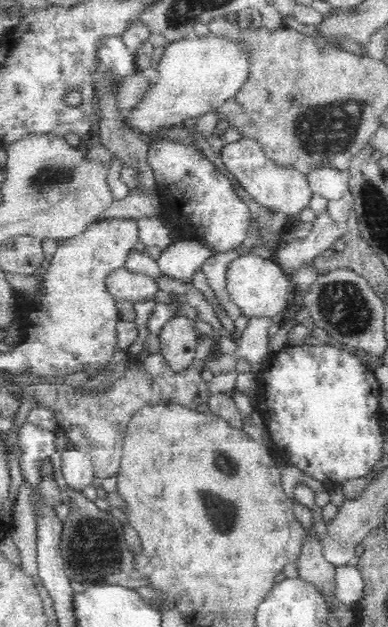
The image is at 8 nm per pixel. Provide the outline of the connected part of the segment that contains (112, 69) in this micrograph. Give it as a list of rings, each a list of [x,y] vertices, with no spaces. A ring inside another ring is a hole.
[[[122,37],[106,38],[98,46],[102,68],[116,79],[138,73],[135,53],[126,47]]]

